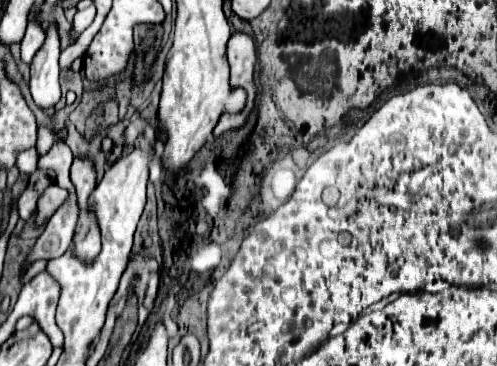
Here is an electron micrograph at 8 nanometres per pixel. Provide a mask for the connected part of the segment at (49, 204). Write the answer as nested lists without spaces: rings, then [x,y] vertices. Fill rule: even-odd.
[[[52,184],[44,194],[42,198],[38,200],[38,210],[36,210],[36,222],[42,224],[46,218],[50,218],[56,208],[68,198],[68,192],[62,190],[58,184]]]

